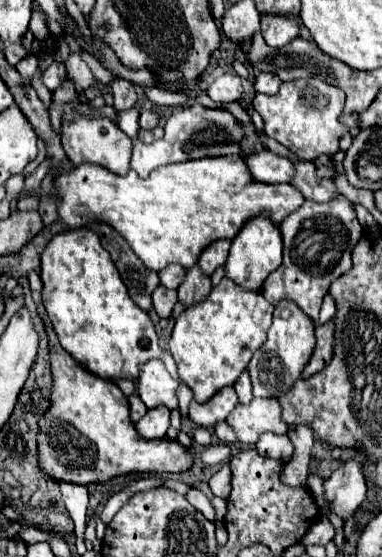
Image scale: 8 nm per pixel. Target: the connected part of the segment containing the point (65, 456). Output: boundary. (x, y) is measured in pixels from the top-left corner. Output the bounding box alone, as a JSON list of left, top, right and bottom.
[28,271,194,483]

